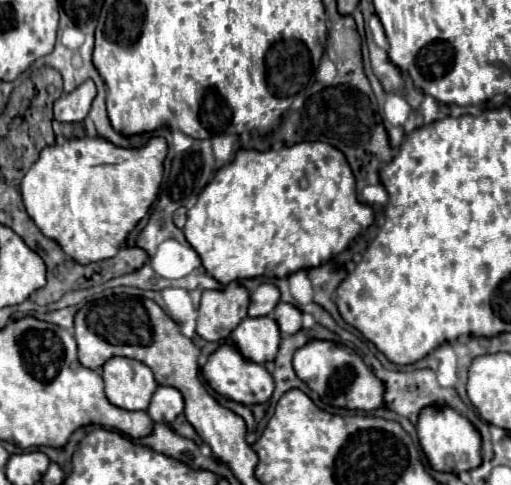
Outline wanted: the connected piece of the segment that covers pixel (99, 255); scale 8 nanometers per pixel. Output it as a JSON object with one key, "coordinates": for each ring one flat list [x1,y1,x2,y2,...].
{"coordinates":[[99,135,49,145,21,181,25,209,43,235,55,239,77,263,109,259,155,201,165,155,167,141,163,137,151,137,137,149,117,147]]}

